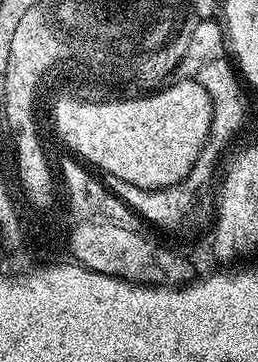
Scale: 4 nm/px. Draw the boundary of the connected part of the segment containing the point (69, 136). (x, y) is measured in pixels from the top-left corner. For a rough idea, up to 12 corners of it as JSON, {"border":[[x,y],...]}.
{"border":[[201,83],[140,103],[63,104],[55,131],[156,191],[186,180],[210,131]]}

